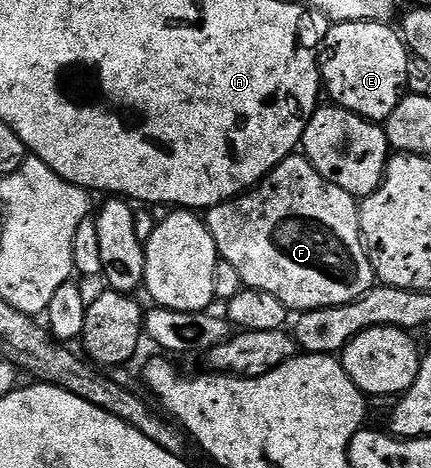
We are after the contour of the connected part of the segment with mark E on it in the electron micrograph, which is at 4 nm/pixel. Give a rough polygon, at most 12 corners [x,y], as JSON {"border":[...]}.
{"border":[[336,22],[318,53],[331,103],[383,122],[410,53],[388,22]]}

